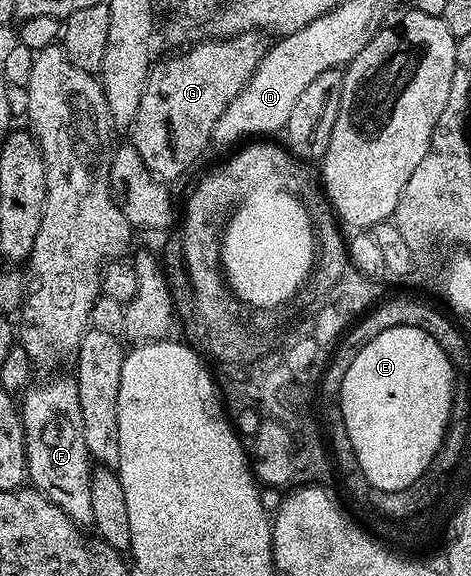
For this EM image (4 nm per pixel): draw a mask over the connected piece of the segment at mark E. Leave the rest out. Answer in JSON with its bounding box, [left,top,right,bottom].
[339,327,455,491]

